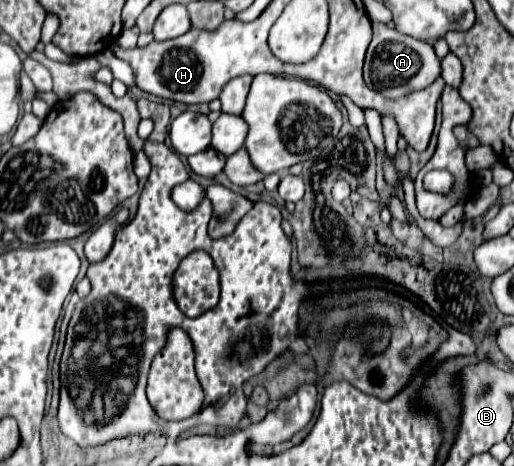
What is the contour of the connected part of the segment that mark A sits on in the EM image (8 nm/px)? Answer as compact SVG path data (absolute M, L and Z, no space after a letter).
M383 23L373 25L373 39L371 39L367 55L365 55L363 75L365 75L365 83L369 83L369 85L371 85L371 77L375 77L373 79L377 85L375 91L379 91L383 97L397 99L397 97L405 97L413 91L425 89L439 77L439 73L441 73L439 57L435 55L431 43L397 33L395 27L389 27Z

